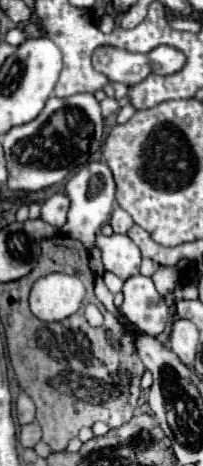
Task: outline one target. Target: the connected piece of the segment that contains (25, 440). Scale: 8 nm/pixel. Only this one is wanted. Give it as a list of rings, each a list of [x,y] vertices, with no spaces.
[[[29,423],[21,427],[21,435],[19,435],[19,443],[23,449],[31,449],[41,441],[41,427],[37,423]]]

